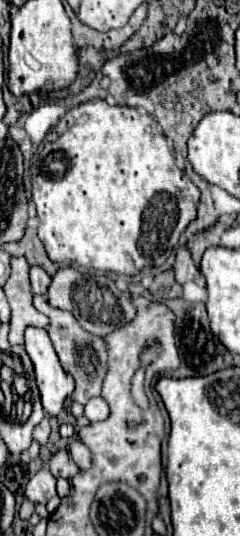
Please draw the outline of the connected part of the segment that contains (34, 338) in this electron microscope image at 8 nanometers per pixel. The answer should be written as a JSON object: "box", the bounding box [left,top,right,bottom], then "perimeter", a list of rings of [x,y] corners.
{"box":[24,327,74,417],"perimeter":[[[26,327],[24,349],[30,355],[34,371],[36,371],[36,383],[42,395],[44,411],[56,417],[66,397],[74,391],[74,381],[70,375],[64,373],[46,329]]]}

